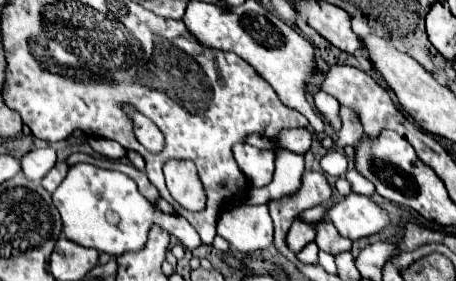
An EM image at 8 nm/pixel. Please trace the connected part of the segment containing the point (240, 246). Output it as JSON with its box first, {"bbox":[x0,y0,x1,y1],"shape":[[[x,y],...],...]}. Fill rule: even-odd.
{"bbox":[217,204,273,252],"shape":[[[241,204],[233,212],[227,212],[235,206],[225,206],[221,212],[223,218],[217,224],[217,234],[223,236],[235,250],[253,252],[267,248],[271,244],[273,222],[267,206],[247,206]]]}

